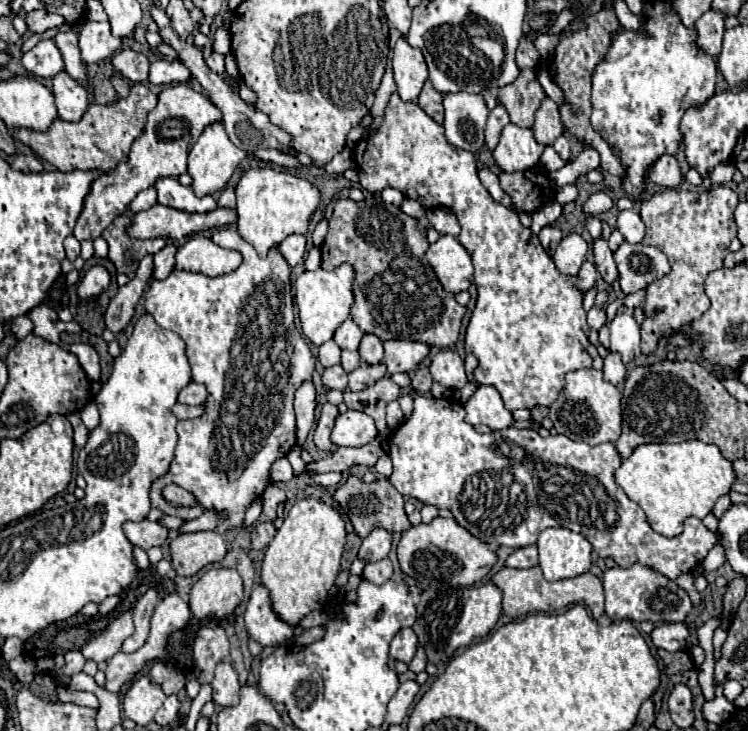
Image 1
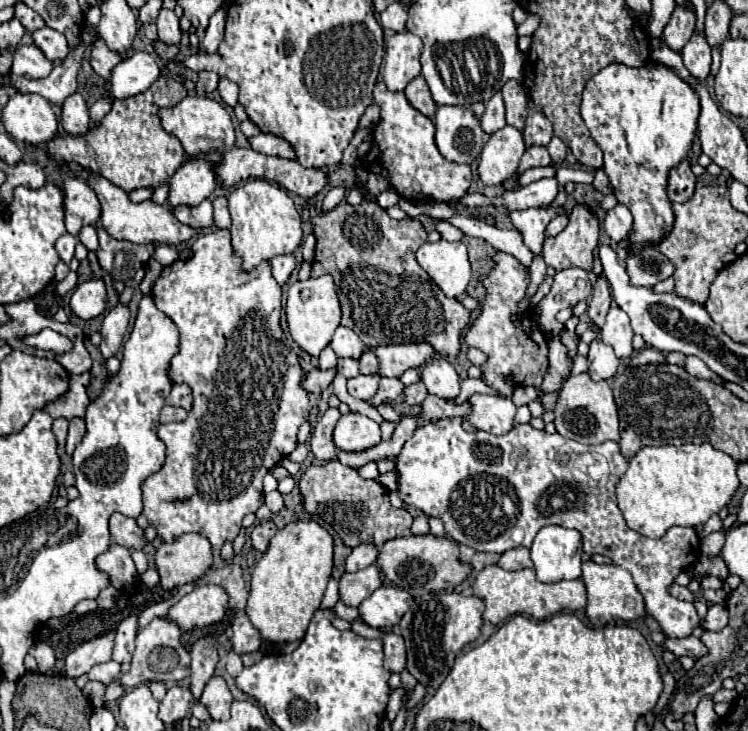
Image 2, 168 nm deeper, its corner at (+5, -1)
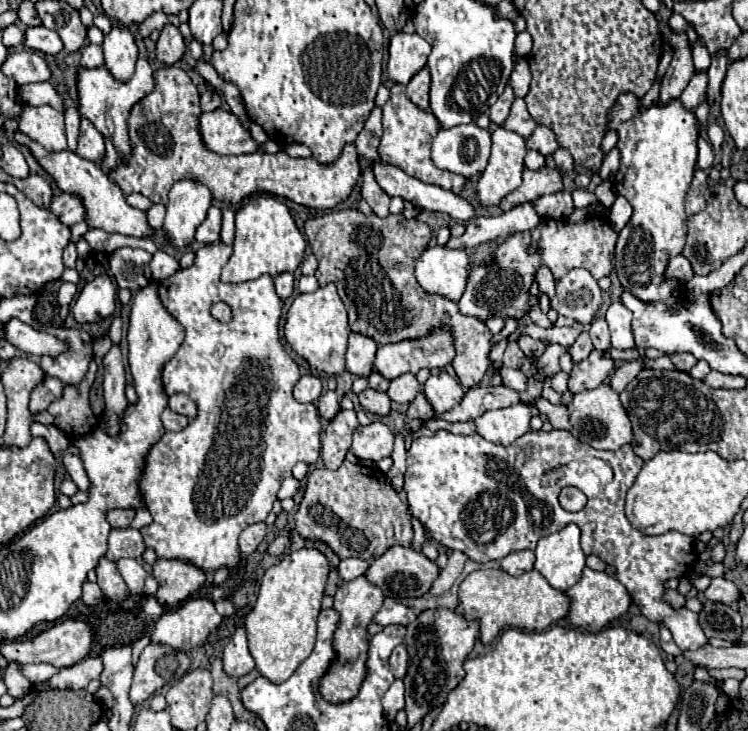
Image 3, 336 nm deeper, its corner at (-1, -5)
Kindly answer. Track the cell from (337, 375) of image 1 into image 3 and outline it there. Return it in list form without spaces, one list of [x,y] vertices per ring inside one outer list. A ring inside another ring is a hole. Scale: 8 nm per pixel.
[[[305,375],[293,387],[293,397],[301,403],[315,403],[321,395],[321,381],[313,375]]]

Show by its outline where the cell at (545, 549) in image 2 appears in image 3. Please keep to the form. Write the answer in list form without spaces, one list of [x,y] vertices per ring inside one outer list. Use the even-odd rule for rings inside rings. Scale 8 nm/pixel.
[[[571,523],[557,533],[541,537],[535,547],[535,569],[549,581],[551,587],[559,591],[573,587],[585,567],[579,533],[579,527]]]

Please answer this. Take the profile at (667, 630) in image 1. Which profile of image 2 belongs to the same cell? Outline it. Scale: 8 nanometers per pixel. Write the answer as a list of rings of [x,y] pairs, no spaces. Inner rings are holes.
[[[693,635],[683,637],[683,639],[671,639],[671,637],[667,637],[667,639],[661,643],[661,647],[663,647],[665,651],[671,651],[671,653],[677,655],[677,657],[689,655],[689,657],[697,659],[697,657],[705,655],[705,645],[701,645],[701,641],[699,641],[697,637],[693,637]]]

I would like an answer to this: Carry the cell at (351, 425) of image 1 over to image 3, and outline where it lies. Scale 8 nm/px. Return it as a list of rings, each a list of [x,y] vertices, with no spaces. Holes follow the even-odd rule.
[[[375,421],[367,427],[357,427],[353,437],[351,453],[365,461],[379,461],[383,457],[391,457],[395,435],[387,425],[381,421]]]

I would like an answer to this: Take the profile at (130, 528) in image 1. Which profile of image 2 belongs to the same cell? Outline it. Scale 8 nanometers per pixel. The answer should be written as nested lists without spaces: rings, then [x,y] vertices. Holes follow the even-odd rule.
[[[113,513],[109,521],[109,531],[113,537],[113,543],[123,545],[127,549],[143,549],[147,545],[143,529],[137,525],[135,519],[129,519],[121,513]]]

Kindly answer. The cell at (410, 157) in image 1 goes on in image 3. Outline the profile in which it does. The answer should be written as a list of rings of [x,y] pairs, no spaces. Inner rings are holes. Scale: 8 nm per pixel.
[[[393,85],[391,99],[383,105],[383,137],[381,137],[381,145],[379,145],[379,157],[383,161],[403,169],[407,175],[421,179],[423,183],[439,185],[447,191],[459,193],[465,187],[465,177],[443,171],[443,169],[435,167],[431,161],[431,141],[433,141],[433,133],[437,133],[437,131],[439,131],[439,123],[435,121],[435,117],[429,111],[423,111],[417,105],[413,105],[409,101],[409,97],[405,95],[403,85]]]

